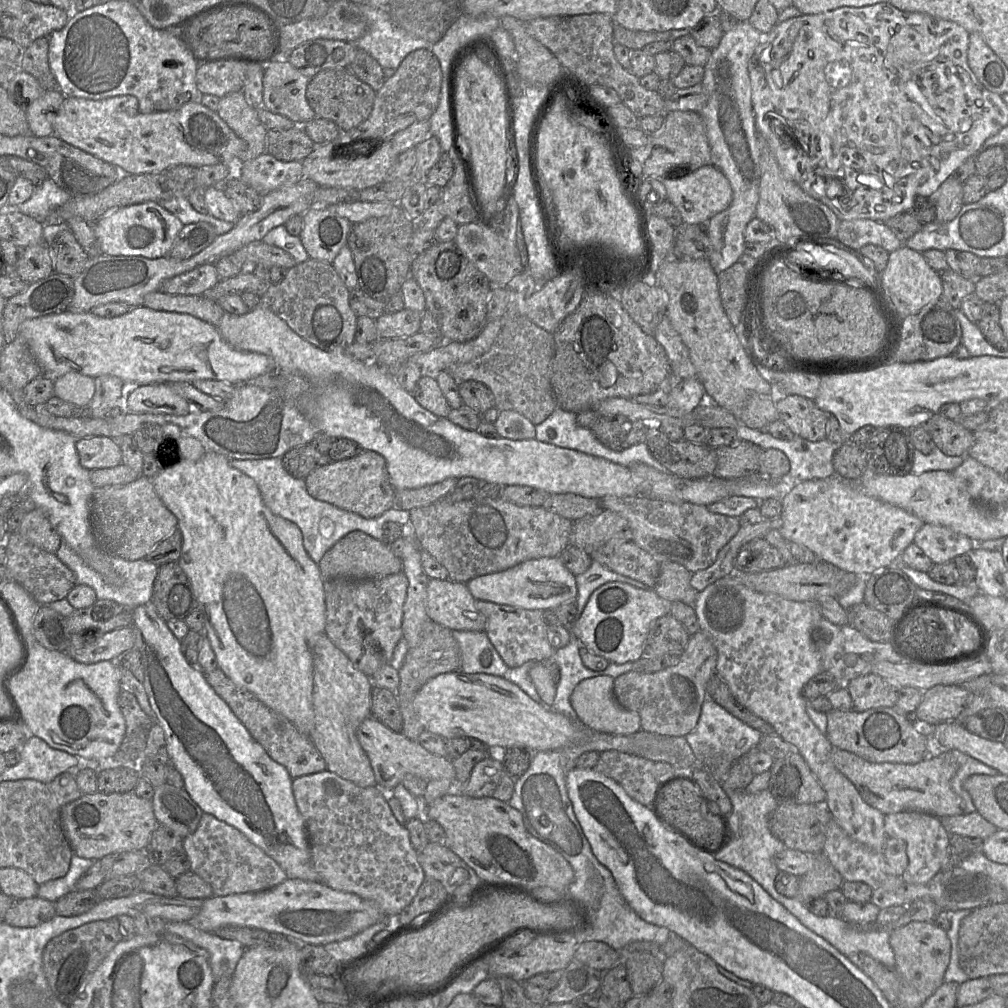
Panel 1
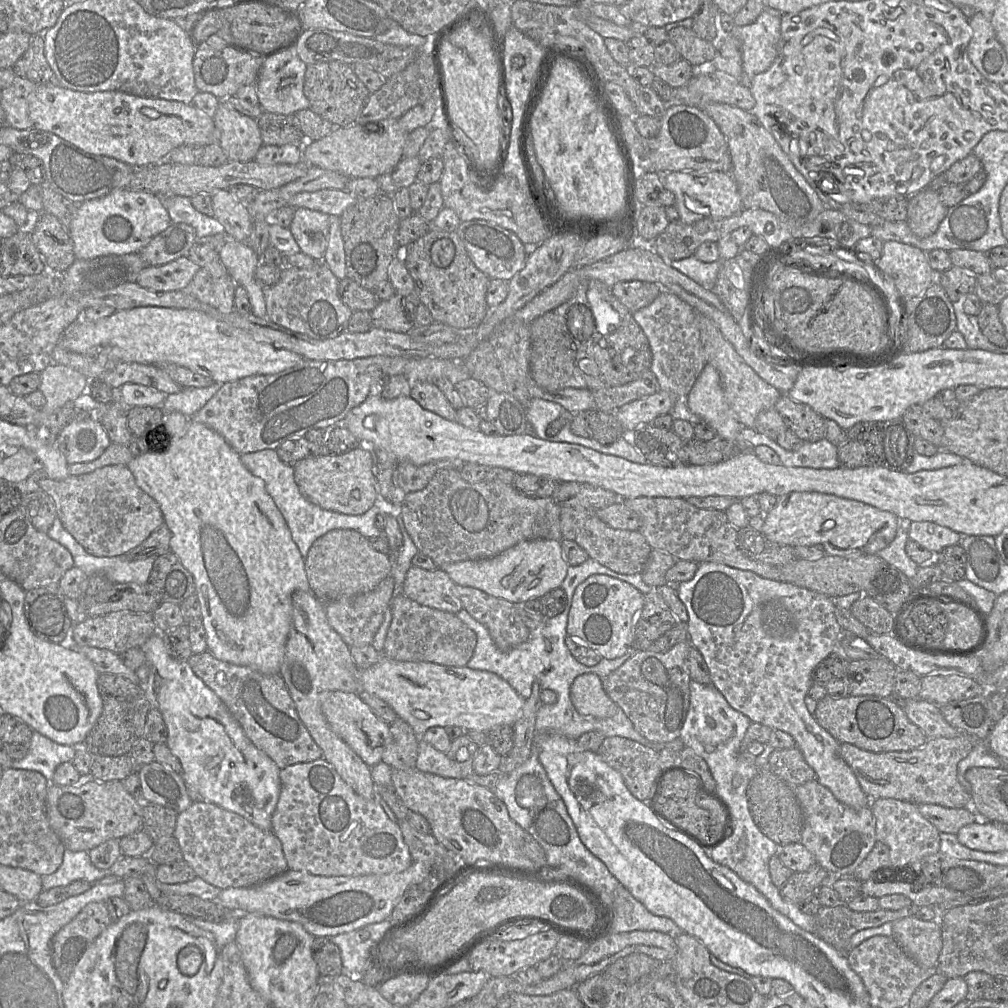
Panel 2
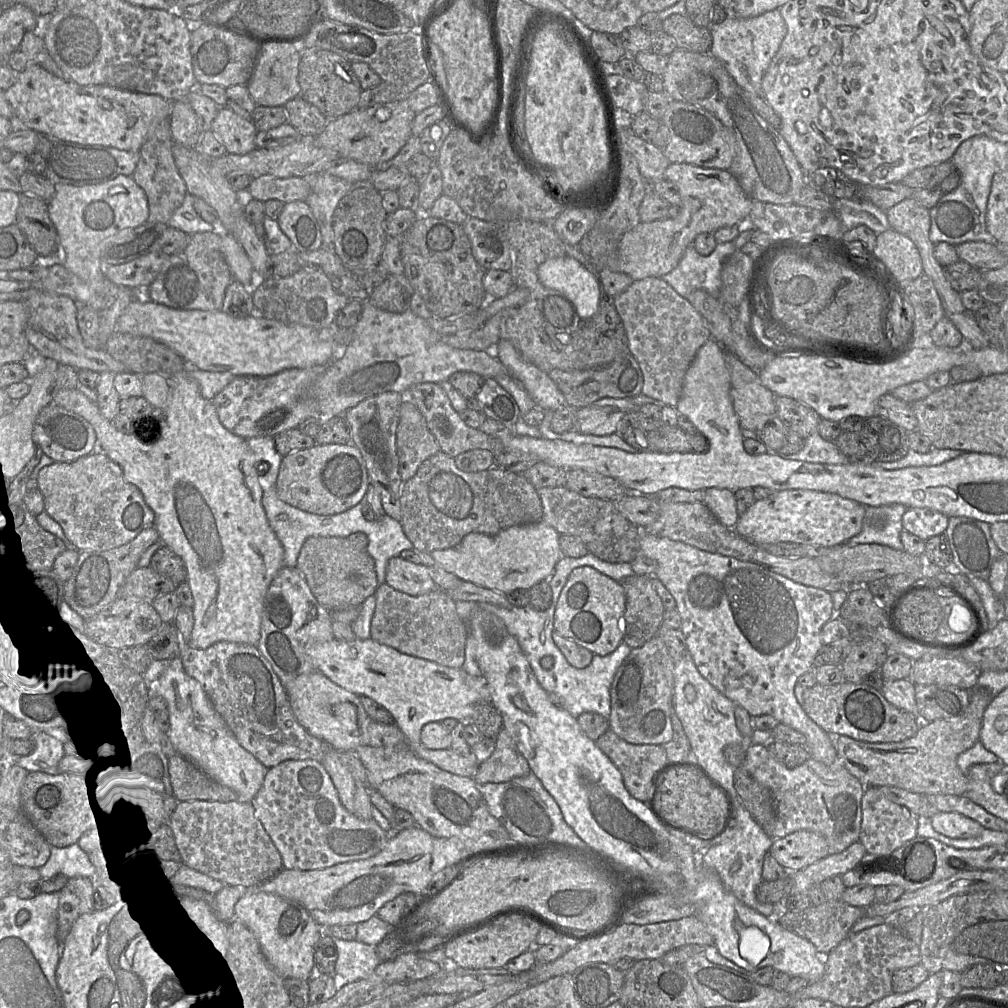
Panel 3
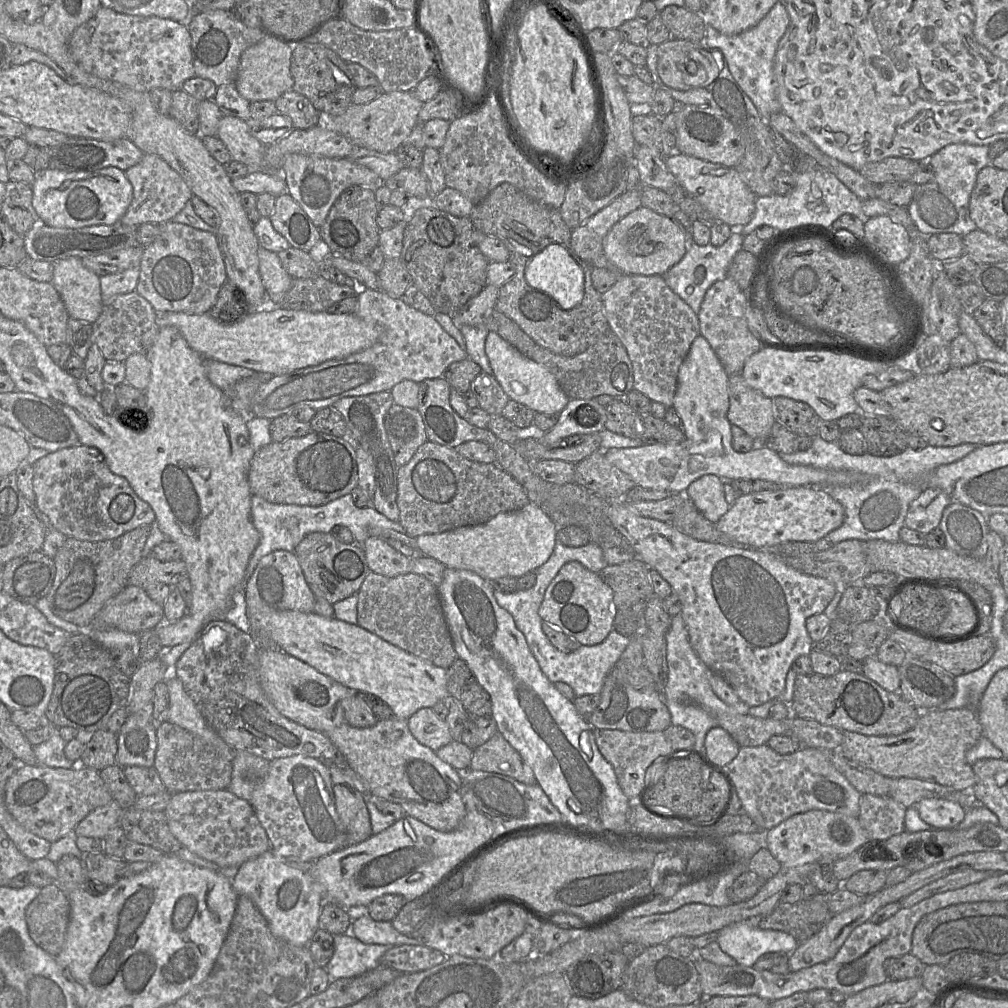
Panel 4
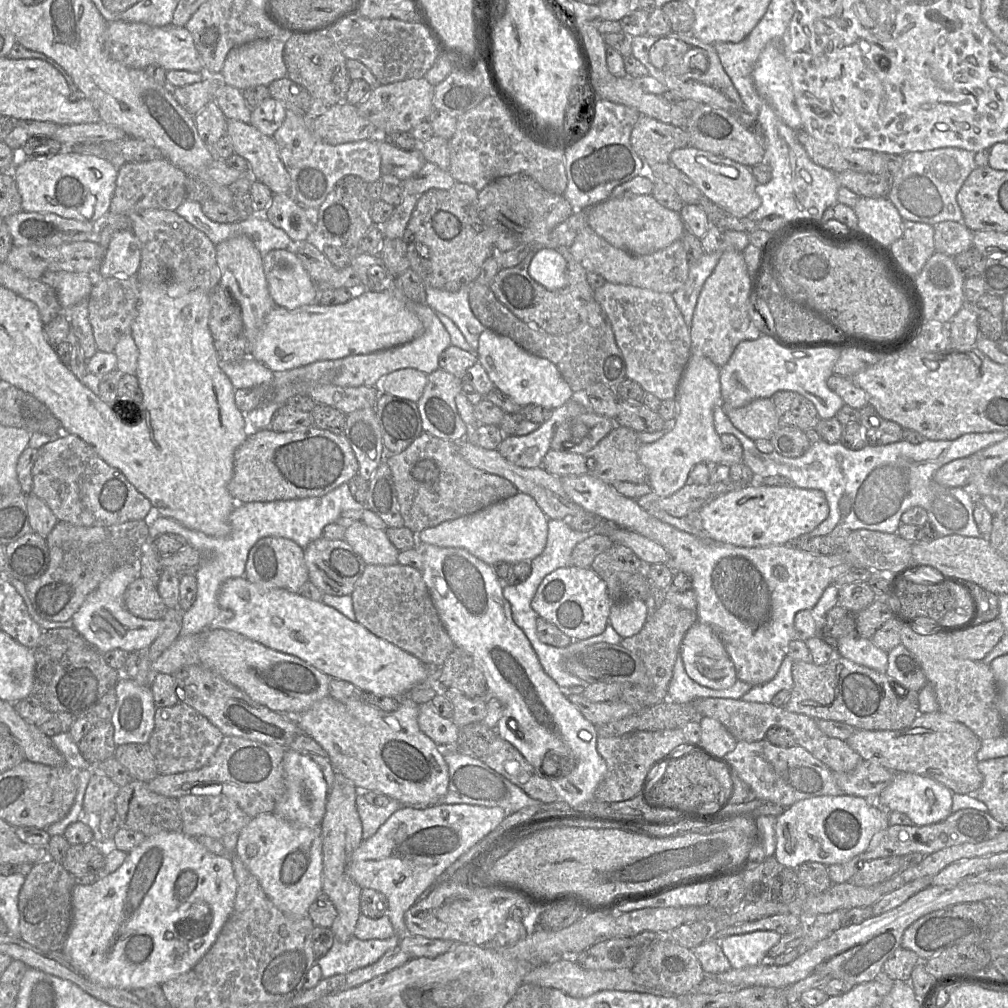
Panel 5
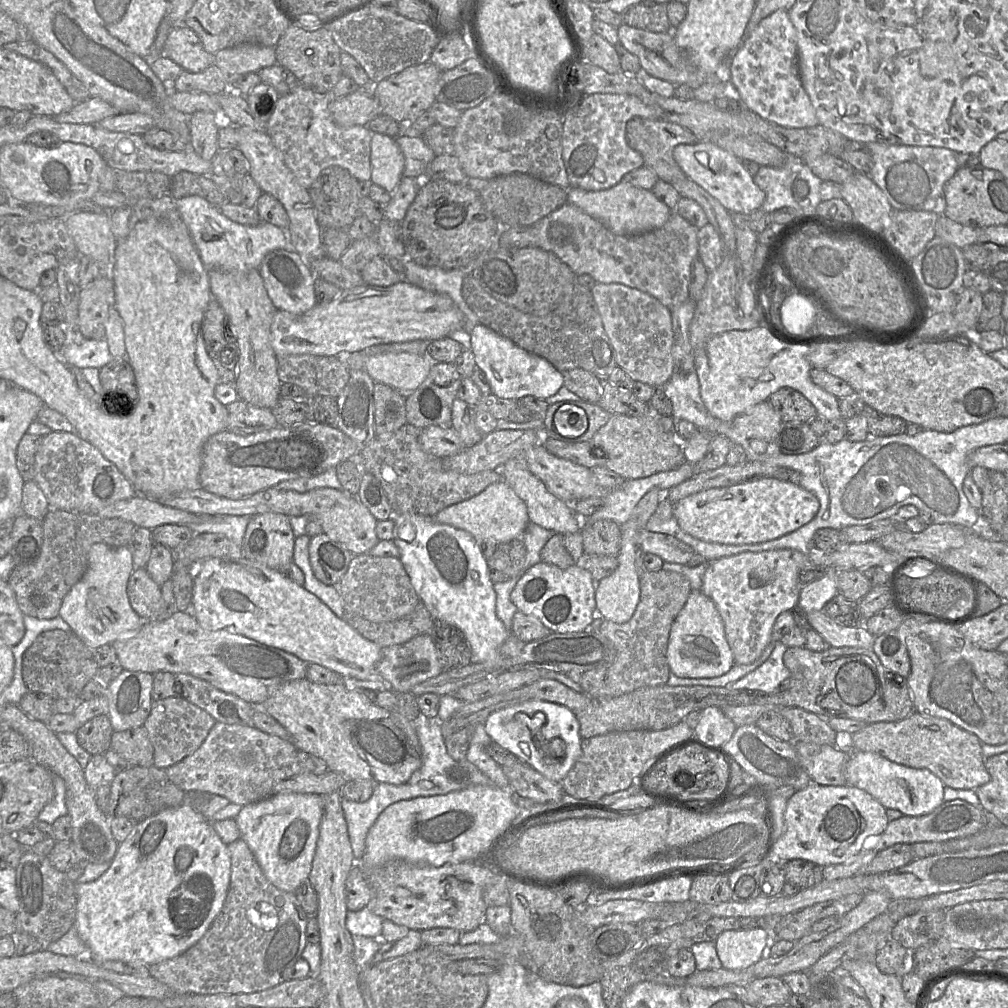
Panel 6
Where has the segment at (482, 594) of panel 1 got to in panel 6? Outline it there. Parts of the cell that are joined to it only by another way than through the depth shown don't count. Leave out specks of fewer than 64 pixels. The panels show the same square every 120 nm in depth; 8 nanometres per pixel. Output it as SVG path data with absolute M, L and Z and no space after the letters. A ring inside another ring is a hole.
M504 481L493 483L476 496L443 509L434 519L438 523L471 533L478 543L485 541L500 543L522 538L530 523L525 502Z

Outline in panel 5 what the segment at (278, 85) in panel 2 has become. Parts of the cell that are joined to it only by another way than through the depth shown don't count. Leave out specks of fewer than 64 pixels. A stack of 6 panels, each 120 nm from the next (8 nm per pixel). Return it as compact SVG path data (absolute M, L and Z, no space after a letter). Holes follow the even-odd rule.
M256 40L234 47L227 54L220 74L226 85L240 91L257 85L268 87L273 81L287 77L283 60L284 47L284 40Z

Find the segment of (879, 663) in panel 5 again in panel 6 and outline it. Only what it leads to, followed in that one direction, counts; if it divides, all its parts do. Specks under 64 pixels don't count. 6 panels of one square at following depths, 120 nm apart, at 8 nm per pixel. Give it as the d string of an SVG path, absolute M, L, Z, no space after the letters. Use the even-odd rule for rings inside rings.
M823 611L805 614L809 628L817 631L831 647L856 647L873 649L875 637L865 625L847 627L836 623Z

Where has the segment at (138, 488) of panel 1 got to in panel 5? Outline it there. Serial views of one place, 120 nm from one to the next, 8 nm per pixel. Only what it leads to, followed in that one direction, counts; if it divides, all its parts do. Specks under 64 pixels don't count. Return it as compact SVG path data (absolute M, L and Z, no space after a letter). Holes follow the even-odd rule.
M60 433L38 450L32 476L32 493L48 505L58 521L84 527L111 526L145 520L152 512L151 502L120 470L107 464L91 445L73 434Z

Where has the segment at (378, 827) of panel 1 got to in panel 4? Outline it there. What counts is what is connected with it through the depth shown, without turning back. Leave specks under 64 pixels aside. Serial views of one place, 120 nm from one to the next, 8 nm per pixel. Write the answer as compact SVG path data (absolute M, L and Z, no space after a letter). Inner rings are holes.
M294 755L270 761L267 776L253 791L250 804L269 838L271 850L281 858L315 862L350 845L335 809L328 766L317 759Z

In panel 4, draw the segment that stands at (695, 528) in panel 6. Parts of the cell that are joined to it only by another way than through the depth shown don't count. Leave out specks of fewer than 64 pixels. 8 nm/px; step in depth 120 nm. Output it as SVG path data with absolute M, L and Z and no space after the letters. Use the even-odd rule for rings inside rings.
M791 486L739 496L716 526L738 545L773 549L783 542L816 542L839 528L844 519L844 507L823 487Z

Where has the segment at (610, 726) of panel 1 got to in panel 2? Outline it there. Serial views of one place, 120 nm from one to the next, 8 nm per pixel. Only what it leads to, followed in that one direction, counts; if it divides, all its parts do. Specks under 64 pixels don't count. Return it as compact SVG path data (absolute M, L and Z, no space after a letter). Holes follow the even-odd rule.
M593 673L580 675L574 680L570 699L575 710L586 717L606 719L620 710L606 694L603 681Z

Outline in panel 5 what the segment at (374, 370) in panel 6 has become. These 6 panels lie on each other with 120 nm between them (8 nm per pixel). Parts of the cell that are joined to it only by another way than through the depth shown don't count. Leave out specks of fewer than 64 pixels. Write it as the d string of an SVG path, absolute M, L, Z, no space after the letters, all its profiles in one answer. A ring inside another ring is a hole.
M404 368L389 373L378 382L381 393L417 402L423 394L428 375L413 369Z

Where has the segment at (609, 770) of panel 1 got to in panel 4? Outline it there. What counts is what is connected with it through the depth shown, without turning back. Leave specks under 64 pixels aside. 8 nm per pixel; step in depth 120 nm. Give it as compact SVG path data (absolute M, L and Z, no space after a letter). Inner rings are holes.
M594 729L596 745L603 757L612 765L618 784L630 801L640 799L641 803L647 788L648 775L660 761L671 757L673 748L664 731L626 732L611 729Z

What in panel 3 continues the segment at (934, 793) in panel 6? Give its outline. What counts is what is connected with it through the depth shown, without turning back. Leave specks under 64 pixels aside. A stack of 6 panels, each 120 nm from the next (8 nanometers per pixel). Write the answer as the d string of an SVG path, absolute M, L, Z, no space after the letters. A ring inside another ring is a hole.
M938 811L930 821L938 833L954 839L979 837L985 830L977 821L955 812Z

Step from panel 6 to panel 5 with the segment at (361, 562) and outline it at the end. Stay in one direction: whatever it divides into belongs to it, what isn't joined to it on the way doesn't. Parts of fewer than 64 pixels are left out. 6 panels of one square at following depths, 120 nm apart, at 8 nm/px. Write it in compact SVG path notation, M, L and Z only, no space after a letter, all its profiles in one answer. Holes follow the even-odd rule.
M395 564L366 565L351 594L356 621L374 635L410 653L427 667L441 668L455 648L433 604L422 574Z

